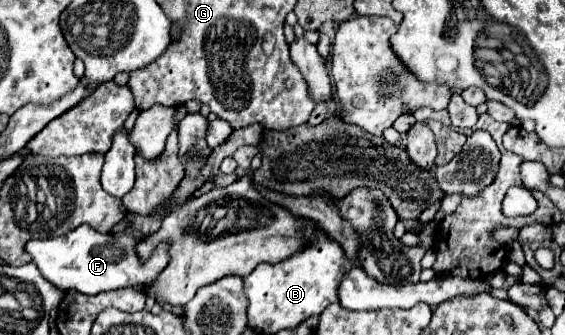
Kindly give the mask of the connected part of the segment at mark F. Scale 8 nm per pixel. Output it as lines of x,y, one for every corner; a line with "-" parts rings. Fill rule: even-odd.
83,224
59,238
31,240
25,248
45,280
59,286
61,290
77,290
81,294
93,296
119,288
145,290
155,282
157,274
169,262
169,242
161,242
147,260
141,260
135,250
135,244
139,244
141,240
143,238
131,234
99,234
91,226

